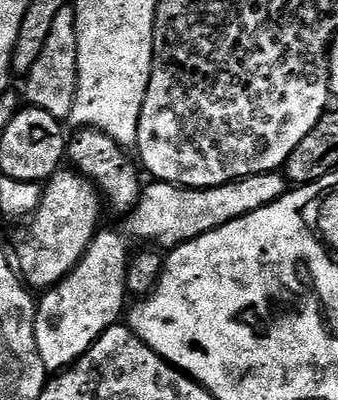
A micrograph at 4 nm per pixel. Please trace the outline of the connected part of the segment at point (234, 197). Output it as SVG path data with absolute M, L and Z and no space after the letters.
M278 171L252 175L211 189L189 189L163 181L147 184L133 209L125 214L126 233L99 228L88 251L70 274L41 294L34 311L34 334L46 370L69 369L94 346L104 331L123 320L128 300L126 276L132 256L130 244L133 241L151 241L154 244L151 246L169 251L252 211L260 211L260 207L268 207L268 203L280 199L286 192L288 182Z

